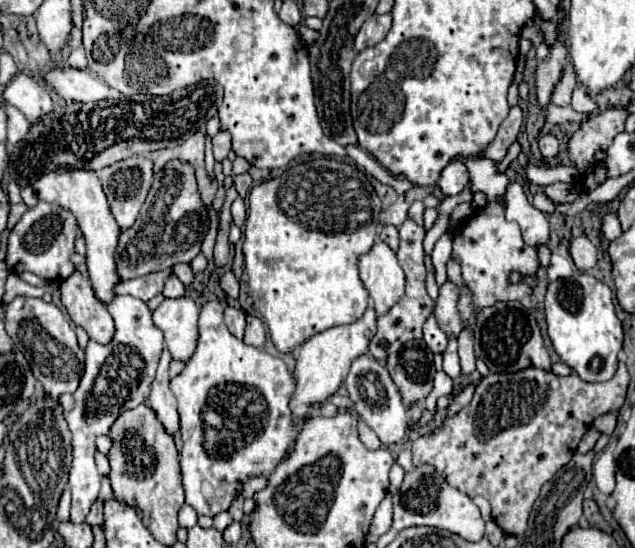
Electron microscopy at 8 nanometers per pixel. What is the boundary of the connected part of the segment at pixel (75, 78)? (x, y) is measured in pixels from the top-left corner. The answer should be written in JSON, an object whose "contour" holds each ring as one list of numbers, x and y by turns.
{"contour":[[73,68,48,70,42,78,46,84,52,84,56,94,62,98,72,98,76,102,100,102,110,98,108,92,110,86,102,80,96,80,84,70]]}

